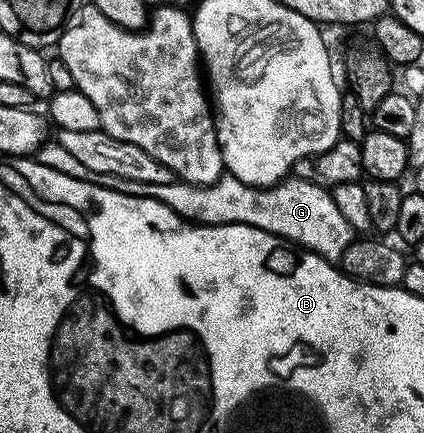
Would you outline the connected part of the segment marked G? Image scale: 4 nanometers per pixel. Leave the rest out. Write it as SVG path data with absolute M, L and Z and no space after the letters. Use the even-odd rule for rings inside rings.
M44 142L38 150L37 159L41 166L49 166L61 174L69 174L69 178L77 178L102 188L117 190L117 194L129 194L161 202L188 222L248 224L271 232L300 248L307 249L308 252L316 252L318 256L324 256L326 260L332 262L342 261L345 250L353 239L353 230L349 222L345 222L341 210L337 210L337 202L333 202L330 191L313 182L284 178L269 188L254 188L230 174L220 176L219 180L212 184L133 182L109 174L97 174L97 170L88 170L79 159L69 154L69 150L65 150L65 146L57 142Z

